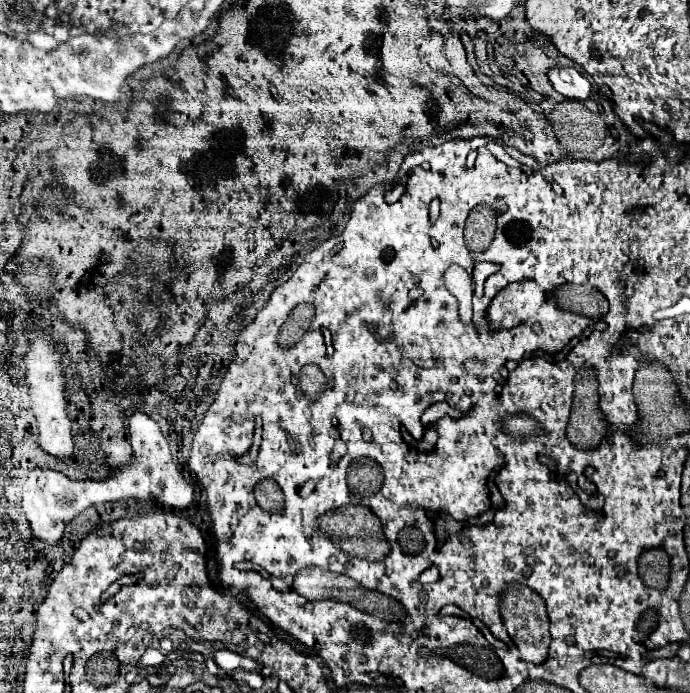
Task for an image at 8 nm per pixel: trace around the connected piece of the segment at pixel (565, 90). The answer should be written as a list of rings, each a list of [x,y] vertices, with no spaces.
[[[556,66],[548,70],[548,78],[552,82],[552,86],[556,88],[556,92],[560,92],[566,98],[574,98],[574,100],[586,100],[592,94],[592,84],[588,82],[588,78],[578,72],[576,68],[570,66]]]

